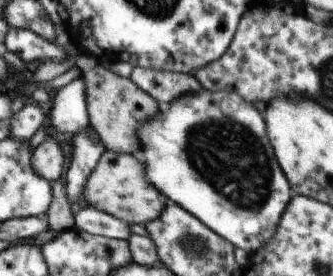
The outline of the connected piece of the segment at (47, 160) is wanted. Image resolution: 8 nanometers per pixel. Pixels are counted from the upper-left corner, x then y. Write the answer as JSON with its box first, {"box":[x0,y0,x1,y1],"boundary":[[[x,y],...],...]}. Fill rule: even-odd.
{"box":[32,135,65,183],"boundary":[[[47,135],[46,140],[32,153],[32,166],[37,175],[49,180],[49,183],[57,181],[61,177],[63,163],[65,163],[63,149],[61,149],[59,141],[52,135]]]}

